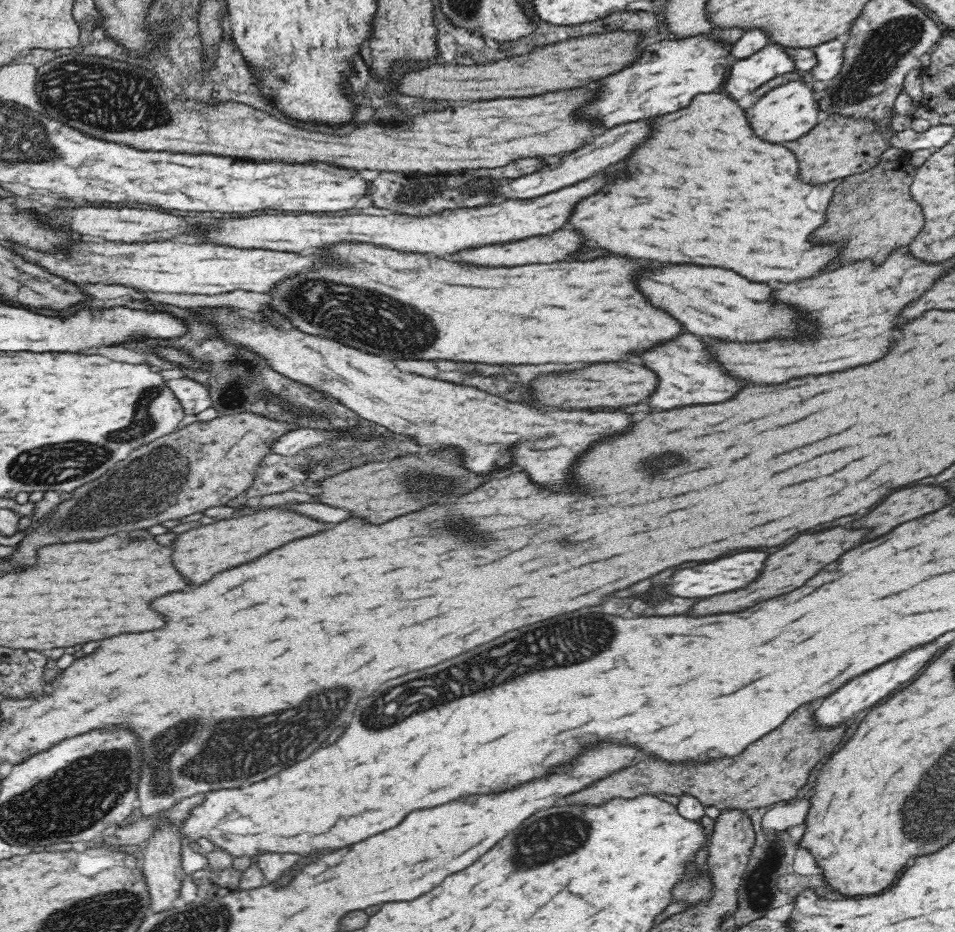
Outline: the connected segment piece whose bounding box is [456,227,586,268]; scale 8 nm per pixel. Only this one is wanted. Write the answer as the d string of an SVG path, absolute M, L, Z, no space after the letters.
M567 227L555 230L550 234L531 236L524 240L515 240L509 243L494 244L494 246L482 246L482 248L470 248L470 250L464 250L464 252L458 252L456 256L460 258L458 262L462 264L476 264L476 266L490 266L490 268L496 268L496 266L524 266L524 264L550 264L550 262L560 262L564 258L572 258L576 256L576 252L582 250L584 246L584 238L576 232L576 230L570 230Z

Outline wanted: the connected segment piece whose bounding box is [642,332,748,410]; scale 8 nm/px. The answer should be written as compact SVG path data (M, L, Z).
M684 332L682 336L650 350L644 352L644 364L654 370L660 378L660 386L654 392L650 406L660 408L660 410L672 410L672 408L682 408L682 406L692 406L692 404L718 404L734 398L748 382L738 380L726 370L712 360L710 352L706 350L706 344L692 336L690 332Z

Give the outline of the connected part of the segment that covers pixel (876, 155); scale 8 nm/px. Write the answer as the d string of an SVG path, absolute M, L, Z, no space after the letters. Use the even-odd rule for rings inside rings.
M831 114L807 132L806 136L802 136L802 140L788 142L786 148L790 148L800 160L802 178L810 184L822 184L874 168L890 146L890 138L894 133L894 129L882 131L874 121L868 119Z

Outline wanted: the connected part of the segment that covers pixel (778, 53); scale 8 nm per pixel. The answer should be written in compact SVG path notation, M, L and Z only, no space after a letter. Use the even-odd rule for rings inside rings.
M768 44L748 58L737 59L727 73L722 92L740 100L768 80L786 72L795 72L794 59L786 52L778 44Z

